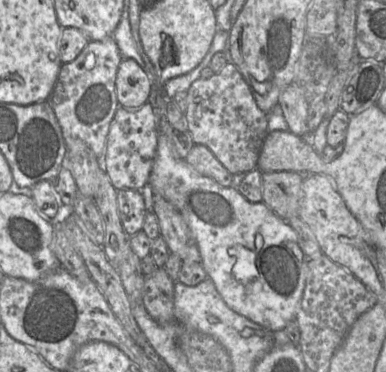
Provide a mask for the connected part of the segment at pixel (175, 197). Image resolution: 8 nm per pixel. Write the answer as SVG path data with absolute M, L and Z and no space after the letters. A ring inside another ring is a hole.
M164 112L158 115L158 144L146 193L154 192L172 203L182 214L197 244L201 264L225 302L235 313L271 331L285 329L295 319L308 274L308 257L304 254L296 231L264 202L247 200L234 187L223 187L199 174L184 159L178 158L168 137L170 123Z

